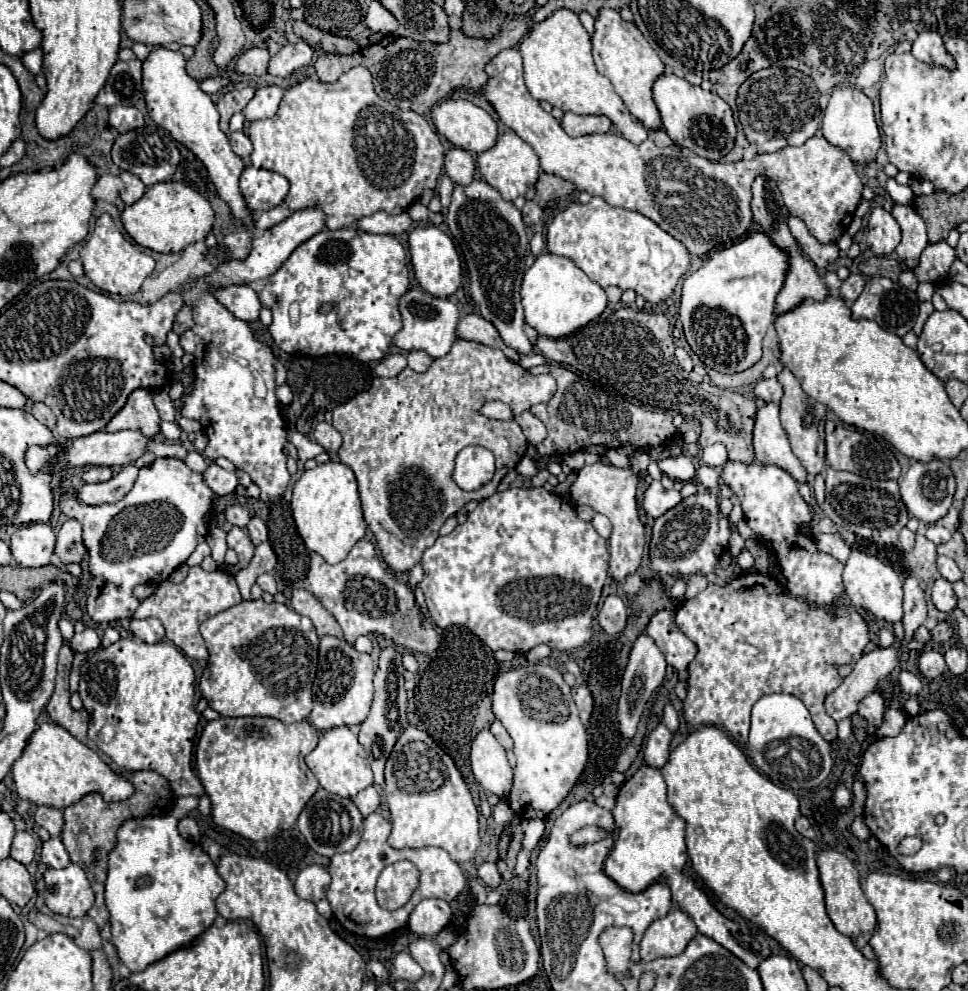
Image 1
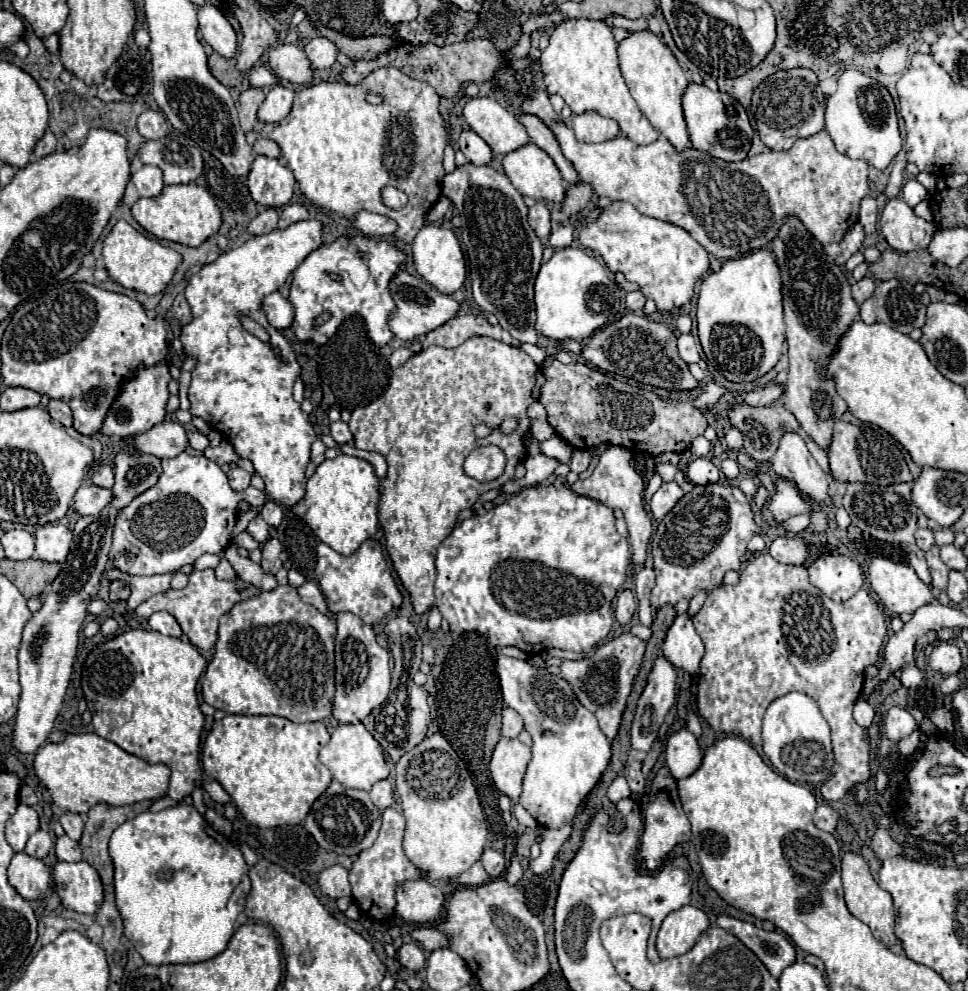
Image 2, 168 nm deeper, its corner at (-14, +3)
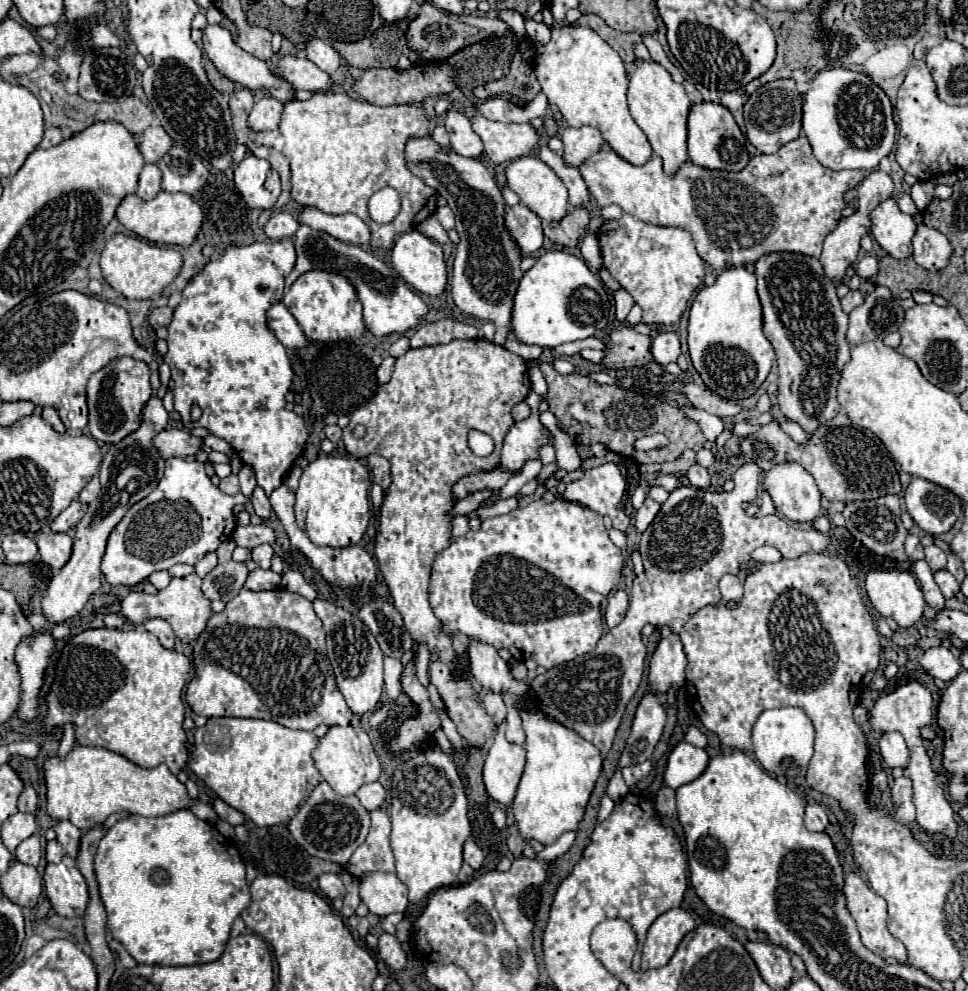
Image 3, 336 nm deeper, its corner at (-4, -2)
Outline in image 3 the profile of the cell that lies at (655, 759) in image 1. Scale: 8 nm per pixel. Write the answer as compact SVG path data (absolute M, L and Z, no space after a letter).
M680 742L672 754L668 756L668 766L664 772L664 782L670 788L680 788L682 784L688 784L696 780L708 766L708 754L702 748L696 748L688 742Z

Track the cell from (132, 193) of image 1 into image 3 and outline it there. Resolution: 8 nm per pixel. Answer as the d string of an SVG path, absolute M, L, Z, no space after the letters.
M146 164L140 172L138 180L138 196L144 200L152 200L160 190L162 190L162 172L156 164Z

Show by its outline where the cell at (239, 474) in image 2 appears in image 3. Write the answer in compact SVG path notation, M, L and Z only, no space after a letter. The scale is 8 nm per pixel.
M230 474L226 478L220 480L220 486L218 486L224 494L230 494L230 496L236 496L240 492L240 484L238 484L238 478L236 474Z

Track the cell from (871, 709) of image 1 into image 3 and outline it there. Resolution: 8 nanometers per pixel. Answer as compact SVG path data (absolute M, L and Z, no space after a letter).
M898 732L884 734L880 740L880 752L890 768L904 768L910 762L910 750Z

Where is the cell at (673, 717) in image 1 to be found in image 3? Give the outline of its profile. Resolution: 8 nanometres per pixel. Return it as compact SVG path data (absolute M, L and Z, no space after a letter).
M690 726L690 730L688 730L688 734L686 734L684 740L690 742L690 744L694 744L694 746L698 746L698 748L706 748L708 746L708 738L696 726Z

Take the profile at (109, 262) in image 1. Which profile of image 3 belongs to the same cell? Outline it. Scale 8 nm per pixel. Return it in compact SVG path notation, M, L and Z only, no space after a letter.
M116 234L102 250L100 258L104 280L126 298L152 298L156 294L162 294L162 290L178 276L182 268L182 254L174 248L160 248L154 244L148 244L136 236L124 236Z

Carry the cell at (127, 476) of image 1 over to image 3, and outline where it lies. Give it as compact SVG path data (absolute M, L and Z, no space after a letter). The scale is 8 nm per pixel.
M74 500L52 524L50 524L50 528L52 528L52 532L68 532L70 528L74 528L80 520L82 520L82 516L84 516L84 512L86 512L86 504L82 504L82 502L78 502L78 500Z

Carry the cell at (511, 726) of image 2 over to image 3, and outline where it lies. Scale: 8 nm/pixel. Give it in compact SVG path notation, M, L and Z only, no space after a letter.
M484 692L484 706L486 712L494 718L494 722L502 724L506 718L506 704L502 702L502 696L496 692Z

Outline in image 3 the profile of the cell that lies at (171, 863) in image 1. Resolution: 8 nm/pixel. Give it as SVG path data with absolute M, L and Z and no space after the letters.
M190 810L158 818L128 816L118 820L98 844L94 870L108 912L106 926L114 940L118 940L138 964L186 966L218 960L228 942L232 922L250 904L246 868L236 846Z

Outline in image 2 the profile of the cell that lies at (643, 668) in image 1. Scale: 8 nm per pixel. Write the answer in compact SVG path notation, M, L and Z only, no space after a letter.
M664 655L656 657L648 673L648 683L636 705L636 715L634 715L632 733L630 733L632 749L650 751L668 709L676 701L674 687L676 687L674 665Z

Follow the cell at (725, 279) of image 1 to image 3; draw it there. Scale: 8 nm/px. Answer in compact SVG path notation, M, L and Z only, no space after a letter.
M728 268L724 270L712 286L706 286L698 292L688 320L688 350L694 368L698 370L704 384L726 400L744 400L750 398L766 380L772 362L774 350L768 338L762 332L762 306L756 294L756 278L750 268Z

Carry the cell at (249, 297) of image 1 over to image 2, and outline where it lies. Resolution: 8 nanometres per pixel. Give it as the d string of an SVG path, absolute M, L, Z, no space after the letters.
M274 291L262 299L262 311L266 313L268 323L276 329L286 329L292 325L292 317L294 317L292 303L288 299L284 299L278 291Z

